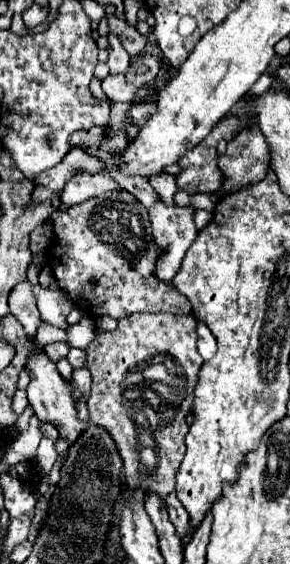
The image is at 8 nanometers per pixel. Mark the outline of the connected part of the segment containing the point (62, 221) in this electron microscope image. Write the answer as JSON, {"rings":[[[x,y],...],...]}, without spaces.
{"rings":[[[123,191],[115,197],[93,197],[51,215],[55,243],[47,253],[47,265],[77,309],[89,317],[109,315],[123,319],[131,313],[191,313],[187,299],[165,299],[167,283],[155,277],[159,247],[151,233],[147,209]]]}

